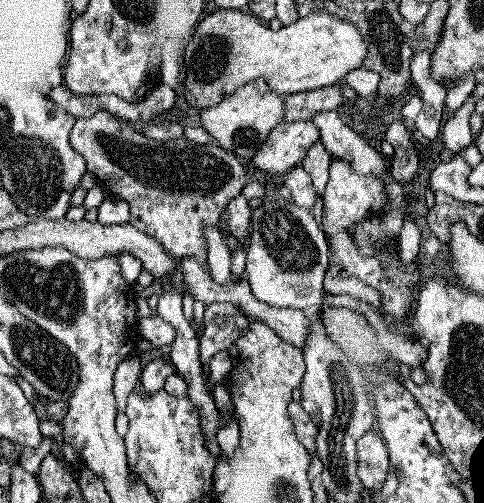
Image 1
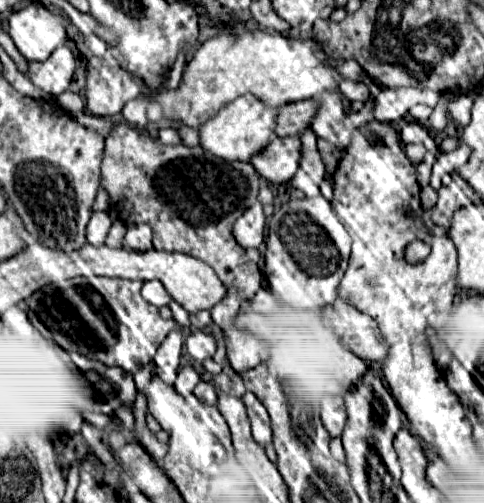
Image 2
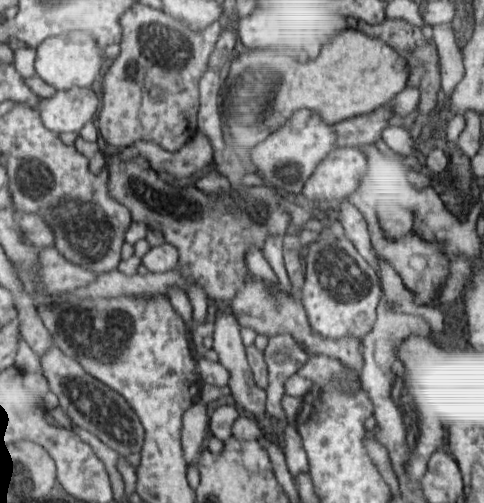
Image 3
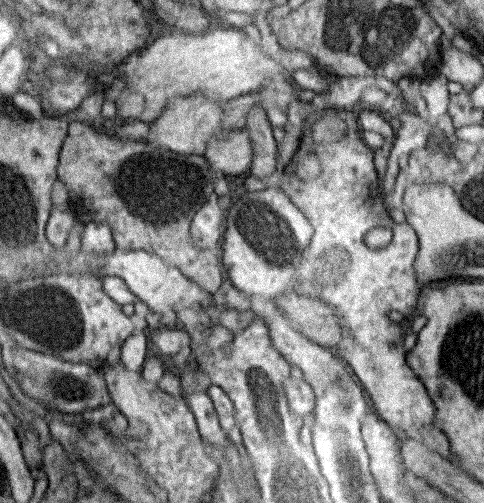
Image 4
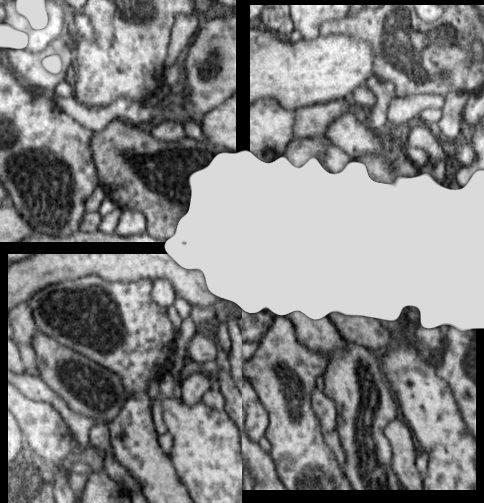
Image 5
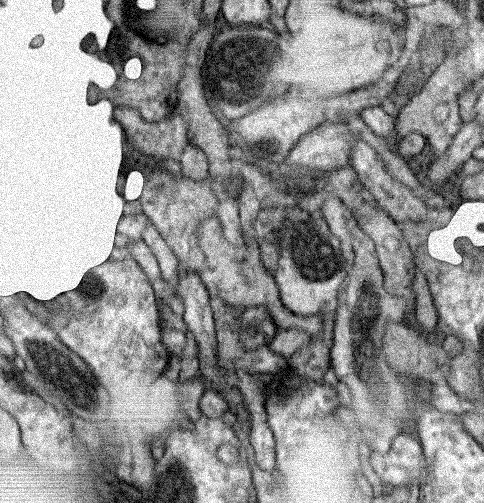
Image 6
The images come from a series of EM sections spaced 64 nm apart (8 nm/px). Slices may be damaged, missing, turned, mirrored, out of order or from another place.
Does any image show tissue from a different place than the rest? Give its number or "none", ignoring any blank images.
none

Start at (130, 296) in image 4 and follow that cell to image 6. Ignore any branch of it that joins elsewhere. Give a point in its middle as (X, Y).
(143, 255)

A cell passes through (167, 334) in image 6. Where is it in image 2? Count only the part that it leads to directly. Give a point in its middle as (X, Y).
(201, 346)

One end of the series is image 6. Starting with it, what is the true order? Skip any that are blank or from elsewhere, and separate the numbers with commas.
6, 3, 1, 5, 2, 4

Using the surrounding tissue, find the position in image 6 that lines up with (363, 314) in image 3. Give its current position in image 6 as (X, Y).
(334, 292)

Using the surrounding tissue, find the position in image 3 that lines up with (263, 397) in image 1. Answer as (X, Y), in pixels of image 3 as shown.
(331, 429)

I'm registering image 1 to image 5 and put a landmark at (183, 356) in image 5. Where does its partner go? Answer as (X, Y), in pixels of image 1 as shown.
(145, 338)

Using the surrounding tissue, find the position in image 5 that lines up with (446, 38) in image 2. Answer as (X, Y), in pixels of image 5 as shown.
(453, 42)

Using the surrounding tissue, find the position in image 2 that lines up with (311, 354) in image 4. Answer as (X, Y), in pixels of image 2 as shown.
(346, 364)

